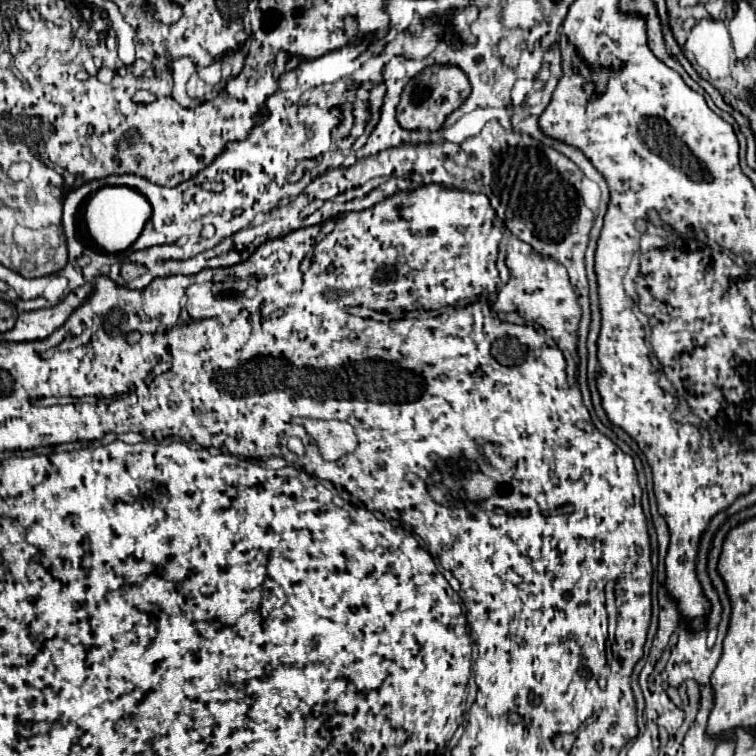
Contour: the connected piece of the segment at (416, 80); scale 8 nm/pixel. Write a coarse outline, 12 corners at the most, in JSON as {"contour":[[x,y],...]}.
{"contour":[[429,65],[403,89],[405,129],[439,131],[471,93],[455,65]]}

